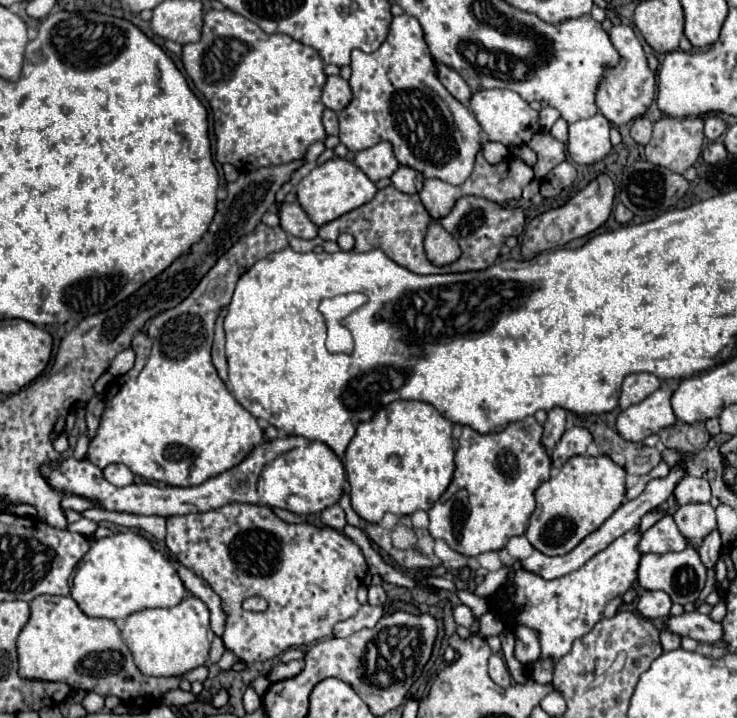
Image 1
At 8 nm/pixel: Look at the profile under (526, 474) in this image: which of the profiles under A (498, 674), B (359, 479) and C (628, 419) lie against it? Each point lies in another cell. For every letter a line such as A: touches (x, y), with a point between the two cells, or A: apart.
A: apart
B: touches (450, 480)
C: apart

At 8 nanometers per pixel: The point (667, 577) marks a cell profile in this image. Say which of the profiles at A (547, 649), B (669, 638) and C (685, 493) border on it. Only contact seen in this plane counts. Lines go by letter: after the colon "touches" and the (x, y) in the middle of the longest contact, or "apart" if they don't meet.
A: touches (638, 568)
B: apart
C: apart

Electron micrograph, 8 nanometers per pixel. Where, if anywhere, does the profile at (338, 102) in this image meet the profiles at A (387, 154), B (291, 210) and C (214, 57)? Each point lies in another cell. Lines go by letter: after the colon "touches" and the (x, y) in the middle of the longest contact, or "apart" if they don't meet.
A: apart
B: apart
C: touches (321, 94)

